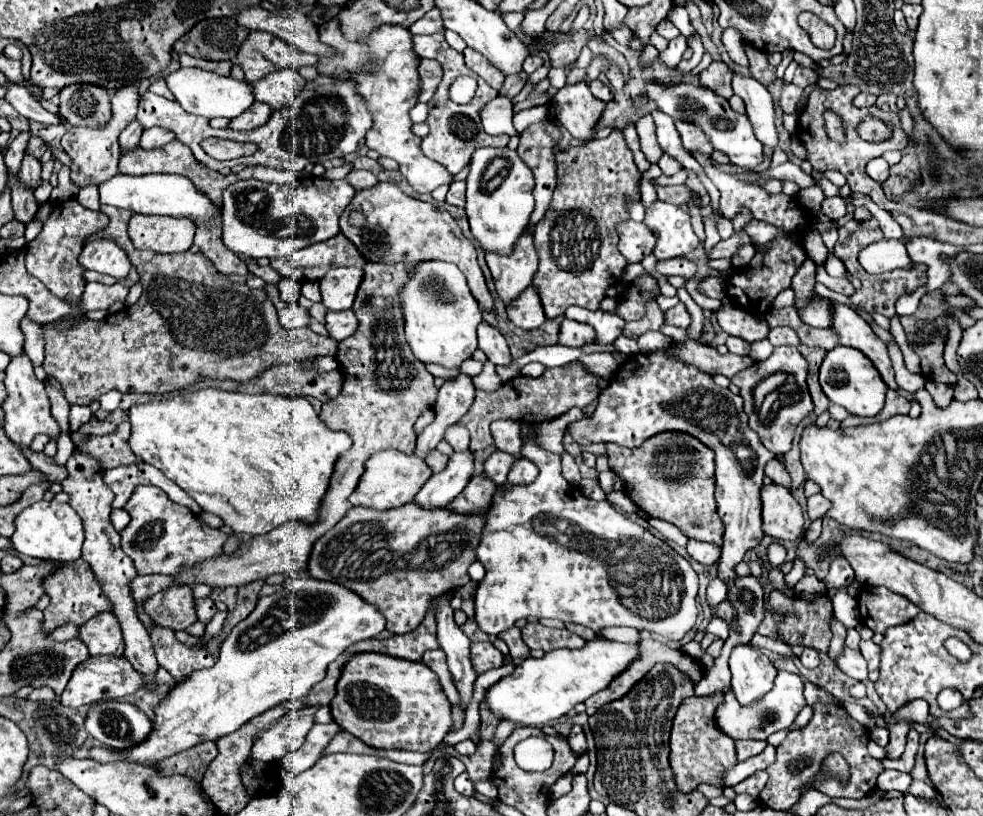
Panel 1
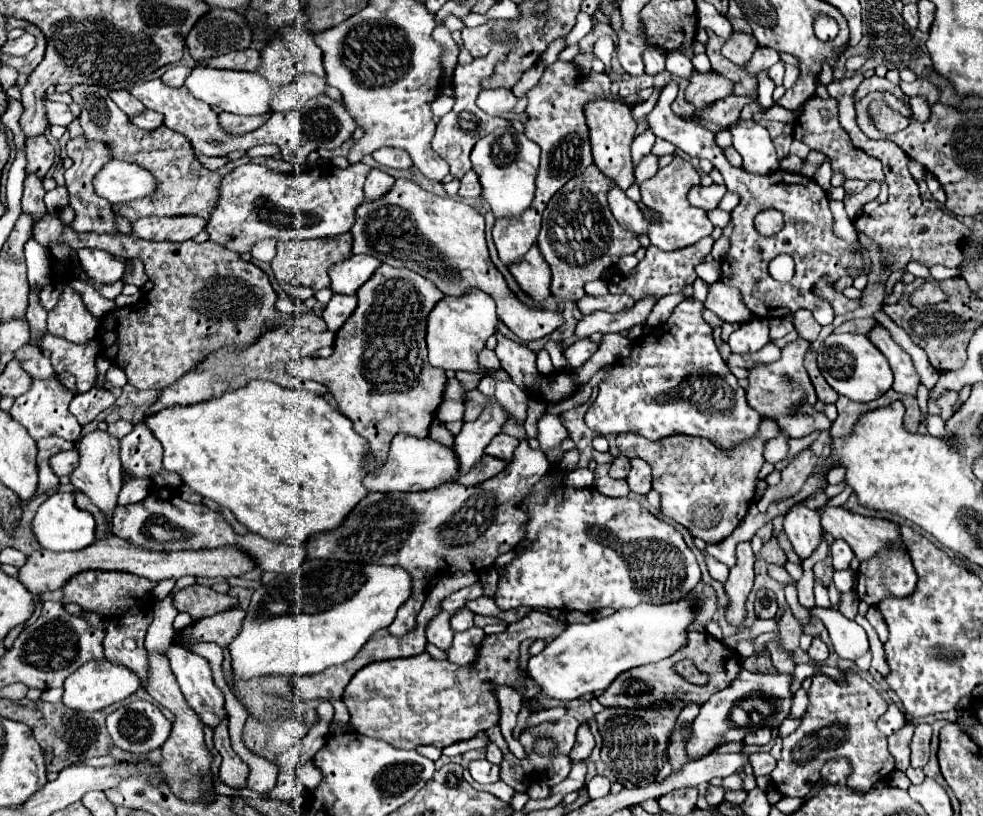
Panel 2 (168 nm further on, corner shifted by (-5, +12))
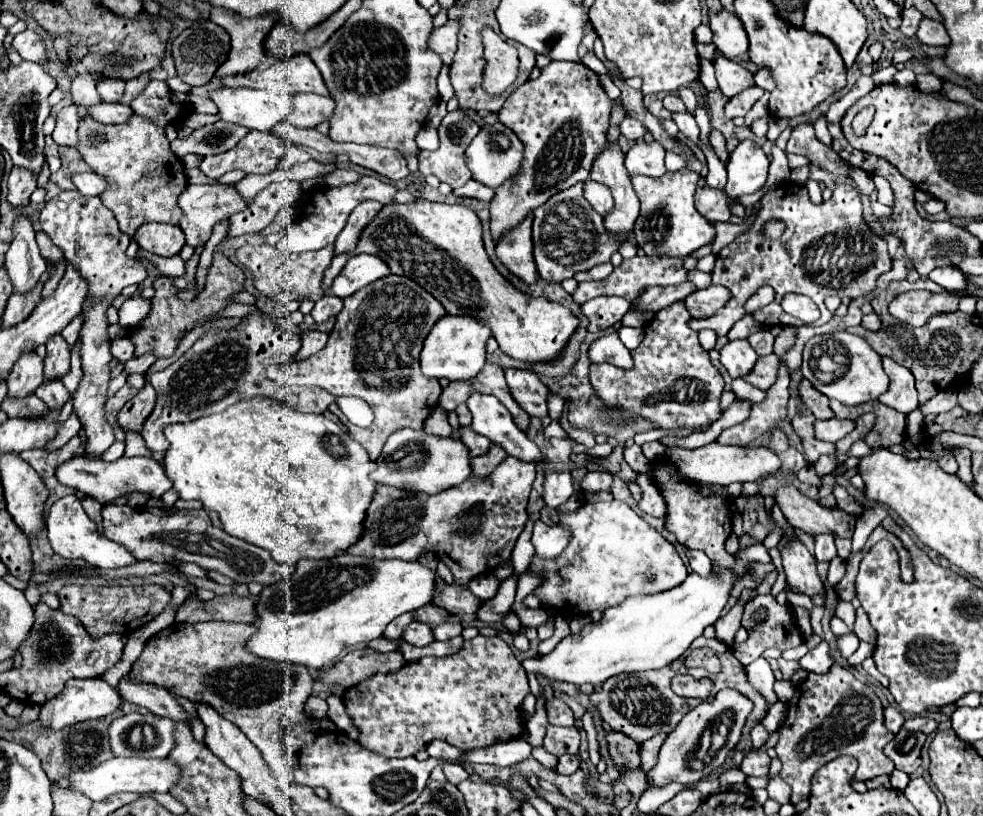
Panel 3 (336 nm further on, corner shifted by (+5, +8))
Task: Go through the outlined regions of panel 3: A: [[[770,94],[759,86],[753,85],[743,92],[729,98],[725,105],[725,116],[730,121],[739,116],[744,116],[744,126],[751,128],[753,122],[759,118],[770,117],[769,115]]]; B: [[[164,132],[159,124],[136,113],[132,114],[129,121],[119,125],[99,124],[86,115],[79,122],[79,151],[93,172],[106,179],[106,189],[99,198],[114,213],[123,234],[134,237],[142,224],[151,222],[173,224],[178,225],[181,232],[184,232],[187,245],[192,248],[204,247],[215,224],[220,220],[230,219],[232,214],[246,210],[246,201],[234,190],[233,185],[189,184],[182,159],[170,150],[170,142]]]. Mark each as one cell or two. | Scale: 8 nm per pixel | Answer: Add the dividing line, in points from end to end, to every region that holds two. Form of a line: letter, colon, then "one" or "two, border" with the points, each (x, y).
A: two, border (765, 92), (751, 106), (746, 116)
B: two, border (188, 183), (179, 193), (176, 201), (181, 213), (177, 224)

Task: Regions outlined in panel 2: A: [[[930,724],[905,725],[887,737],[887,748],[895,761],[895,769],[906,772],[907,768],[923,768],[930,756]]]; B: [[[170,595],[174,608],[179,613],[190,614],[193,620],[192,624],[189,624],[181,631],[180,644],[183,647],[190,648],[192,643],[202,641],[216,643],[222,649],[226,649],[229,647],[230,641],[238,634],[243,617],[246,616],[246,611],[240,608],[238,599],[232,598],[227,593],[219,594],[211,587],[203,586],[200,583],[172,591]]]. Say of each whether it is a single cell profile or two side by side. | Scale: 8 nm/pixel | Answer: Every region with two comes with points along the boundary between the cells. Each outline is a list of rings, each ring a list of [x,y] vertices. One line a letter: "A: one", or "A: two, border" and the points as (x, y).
A: two, border (915, 726), (909, 741), (910, 766)
B: two, border (238, 605), (228, 606), (213, 615), (193, 621)

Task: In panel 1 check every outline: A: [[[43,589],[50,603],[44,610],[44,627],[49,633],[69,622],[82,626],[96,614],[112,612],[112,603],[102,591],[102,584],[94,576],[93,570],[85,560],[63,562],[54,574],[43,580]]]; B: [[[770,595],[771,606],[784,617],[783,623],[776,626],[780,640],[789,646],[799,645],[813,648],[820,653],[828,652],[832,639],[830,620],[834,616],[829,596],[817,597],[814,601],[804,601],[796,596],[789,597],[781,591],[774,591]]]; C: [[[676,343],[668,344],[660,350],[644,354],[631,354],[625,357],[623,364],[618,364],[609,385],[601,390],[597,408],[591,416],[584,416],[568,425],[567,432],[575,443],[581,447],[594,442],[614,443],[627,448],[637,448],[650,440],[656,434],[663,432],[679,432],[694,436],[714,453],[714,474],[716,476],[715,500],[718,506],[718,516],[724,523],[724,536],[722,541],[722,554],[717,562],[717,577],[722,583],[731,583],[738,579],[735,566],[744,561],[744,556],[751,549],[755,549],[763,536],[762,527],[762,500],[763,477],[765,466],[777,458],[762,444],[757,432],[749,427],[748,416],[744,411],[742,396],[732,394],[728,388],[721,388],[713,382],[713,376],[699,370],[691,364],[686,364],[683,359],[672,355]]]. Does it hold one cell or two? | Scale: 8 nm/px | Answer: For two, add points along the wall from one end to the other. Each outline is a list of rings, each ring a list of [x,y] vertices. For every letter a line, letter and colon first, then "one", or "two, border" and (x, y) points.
A: one
B: one
C: one

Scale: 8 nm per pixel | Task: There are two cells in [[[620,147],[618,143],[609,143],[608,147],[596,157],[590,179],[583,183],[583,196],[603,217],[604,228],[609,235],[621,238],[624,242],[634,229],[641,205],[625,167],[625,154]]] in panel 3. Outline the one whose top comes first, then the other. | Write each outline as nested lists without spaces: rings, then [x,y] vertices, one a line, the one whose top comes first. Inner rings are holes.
[[[618,143],[608,144],[608,147],[596,157],[590,179],[605,185],[605,187],[609,188],[609,192],[612,193],[613,207],[611,212],[603,217],[603,224],[609,235],[621,238],[622,242],[624,242],[634,229],[634,223],[640,214],[641,205],[629,178],[629,172],[625,167],[625,154],[620,147]]]
[[[585,180],[583,183],[583,196],[592,208],[604,217],[611,212],[613,207],[613,196],[609,188],[594,180]]]

